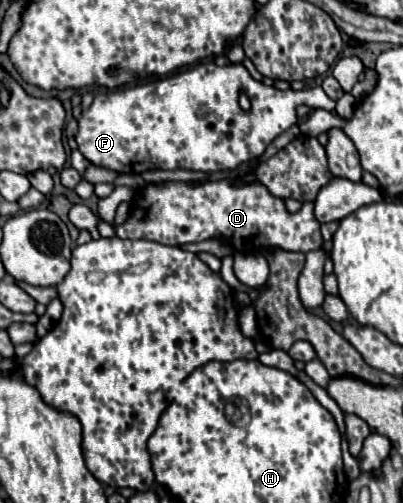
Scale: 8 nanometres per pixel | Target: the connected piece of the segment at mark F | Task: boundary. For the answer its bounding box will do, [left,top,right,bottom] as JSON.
[75,64,335,174]

